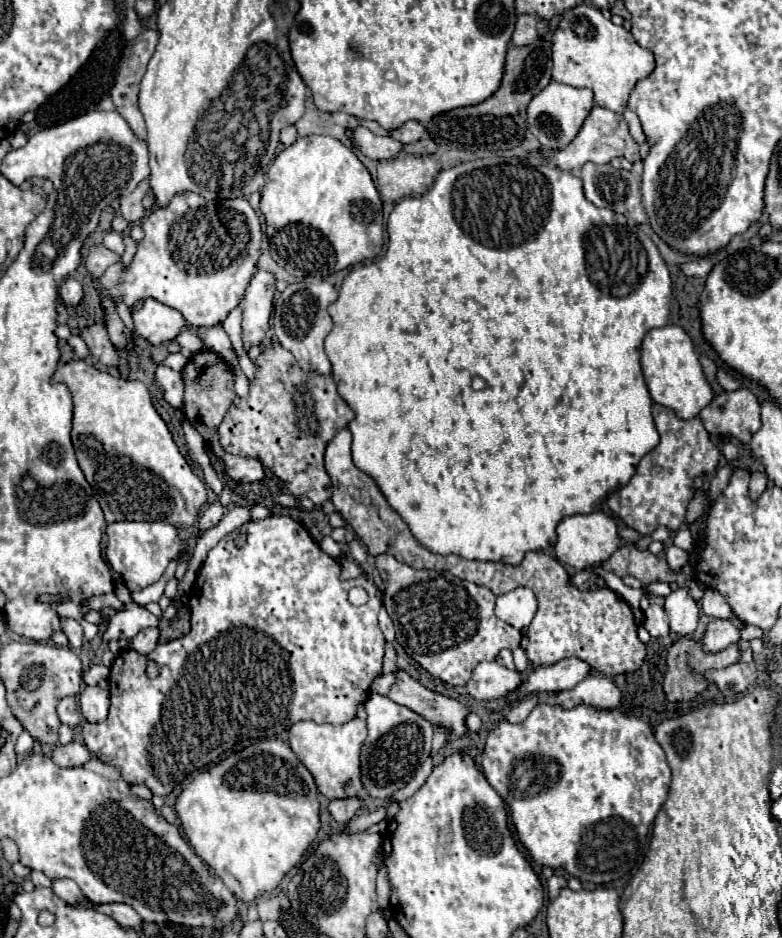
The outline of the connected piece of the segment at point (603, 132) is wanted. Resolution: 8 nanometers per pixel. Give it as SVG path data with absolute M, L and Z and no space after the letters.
M594 106L588 114L588 118L584 120L578 136L564 148L560 150L548 150L548 148L540 148L540 154L544 158L544 162L548 164L554 164L554 166L560 166L562 170L566 172L572 172L572 170L578 170L584 166L584 162L594 162L594 164L608 164L612 158L616 156L624 156L628 158L630 162L636 162L640 160L638 156L638 144L632 140L630 132L628 132L628 124L624 122L622 114L618 112L612 112L608 108L602 108L602 106Z

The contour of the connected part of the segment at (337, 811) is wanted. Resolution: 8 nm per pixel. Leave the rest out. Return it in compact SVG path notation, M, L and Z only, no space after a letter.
M342 798L342 800L332 800L330 802L330 814L336 822L346 824L350 818L356 816L356 812L360 810L360 798Z

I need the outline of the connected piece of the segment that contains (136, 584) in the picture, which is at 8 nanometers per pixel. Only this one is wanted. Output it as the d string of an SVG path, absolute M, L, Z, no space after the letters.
M114 522L108 524L108 546L106 560L110 568L122 574L130 592L142 590L160 580L170 560L180 554L178 528L168 522Z

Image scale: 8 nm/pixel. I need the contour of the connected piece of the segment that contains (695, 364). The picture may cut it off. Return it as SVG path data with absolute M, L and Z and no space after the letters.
M662 326L646 334L642 342L642 372L652 400L670 408L682 420L698 416L698 412L712 400L712 388L704 378L694 344L680 326Z

